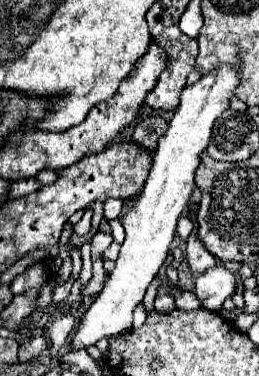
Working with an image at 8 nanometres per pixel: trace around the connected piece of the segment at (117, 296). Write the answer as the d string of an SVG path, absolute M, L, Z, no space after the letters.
M240 61L236 65L220 65L212 73L204 73L194 85L184 87L180 93L180 105L154 151L154 163L144 191L134 197L132 207L122 217L126 239L120 247L116 267L110 273L104 289L96 295L94 303L80 319L80 327L72 339L74 349L90 347L102 337L114 337L130 331L132 311L142 301L150 281L158 275L162 263L166 261L176 233L176 221L190 203L190 195L194 191L194 171L200 165L200 155L208 147L214 121L230 107L230 99L234 97L238 83Z

